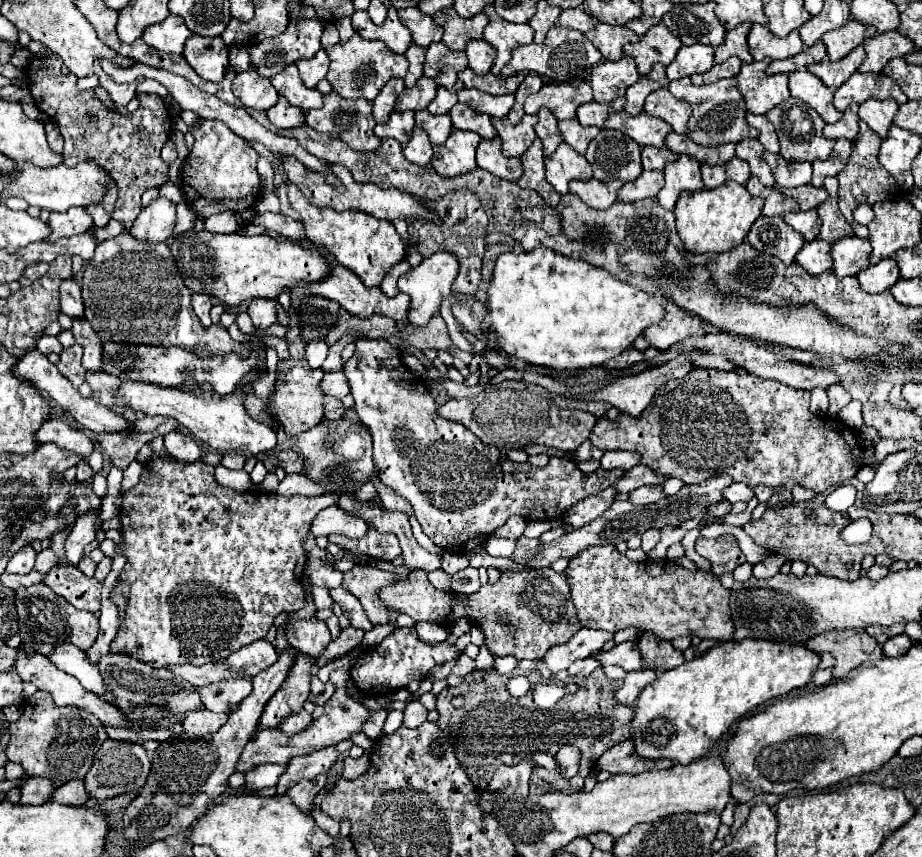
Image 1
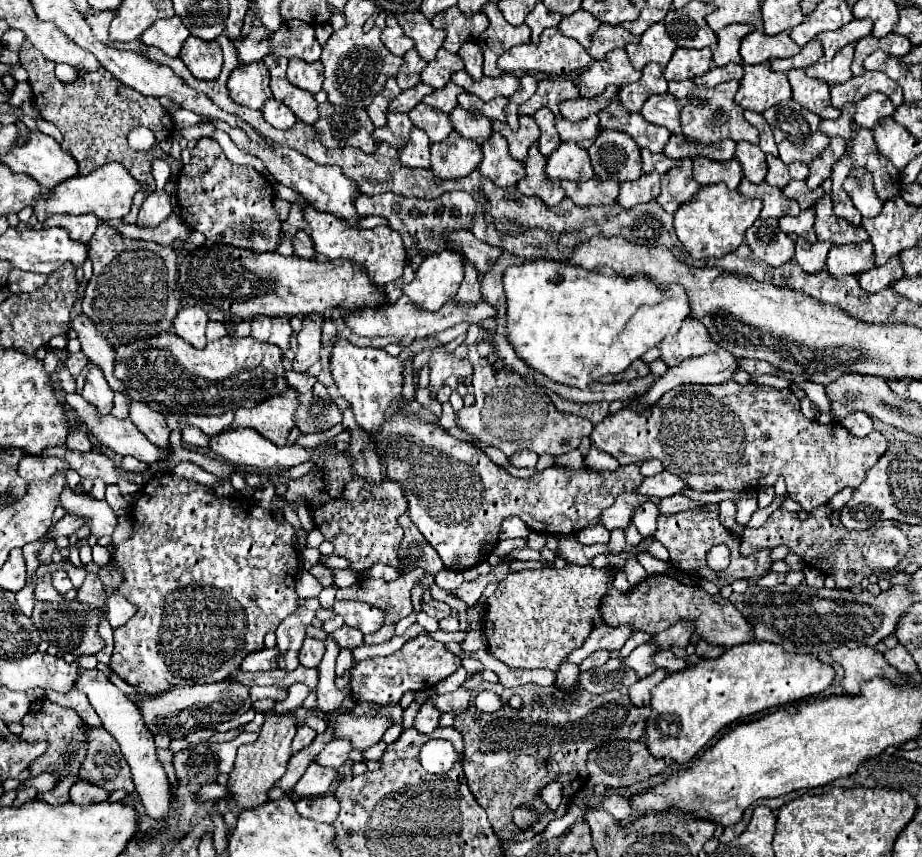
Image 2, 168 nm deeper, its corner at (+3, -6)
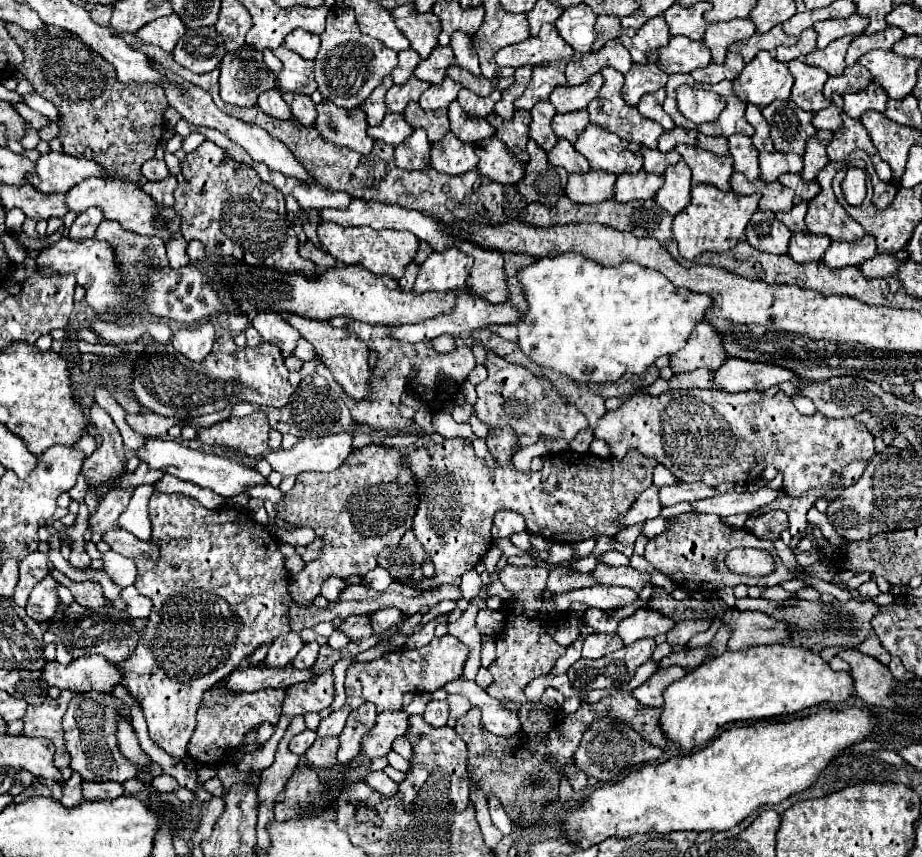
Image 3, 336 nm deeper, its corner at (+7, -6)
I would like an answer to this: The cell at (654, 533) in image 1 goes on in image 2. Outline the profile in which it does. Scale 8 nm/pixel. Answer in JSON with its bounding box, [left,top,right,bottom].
[633,500,659,536]

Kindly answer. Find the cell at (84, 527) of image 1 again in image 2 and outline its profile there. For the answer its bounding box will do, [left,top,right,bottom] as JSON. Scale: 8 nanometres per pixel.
[51,570,73,594]

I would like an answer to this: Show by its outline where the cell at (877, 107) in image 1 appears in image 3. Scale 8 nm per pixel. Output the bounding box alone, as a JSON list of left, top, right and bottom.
[843,82,887,118]

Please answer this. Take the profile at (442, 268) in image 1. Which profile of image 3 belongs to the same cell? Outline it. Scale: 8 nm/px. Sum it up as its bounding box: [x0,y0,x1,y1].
[413,248,473,294]

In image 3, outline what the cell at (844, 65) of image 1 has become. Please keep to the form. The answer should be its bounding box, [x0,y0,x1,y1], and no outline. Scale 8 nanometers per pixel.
[805,36,853,76]

